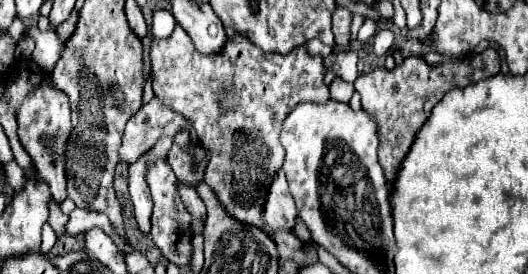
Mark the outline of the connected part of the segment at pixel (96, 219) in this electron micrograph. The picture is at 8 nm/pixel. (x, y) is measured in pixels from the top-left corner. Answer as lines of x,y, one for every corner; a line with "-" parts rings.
74,209
72,213
70,213
70,221
66,223
66,235
80,235
80,233
84,233
86,229
92,229
92,227
100,227
100,229
104,229
112,239
114,239
114,243
122,249
122,253
126,253
126,241
124,239
120,239
116,233
114,233
114,229
112,229
112,225
110,225
110,221
108,221
108,217
104,217
102,213
90,213
90,211
86,211
86,209

